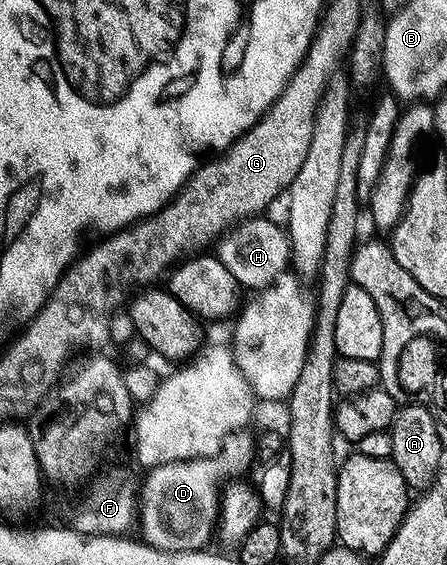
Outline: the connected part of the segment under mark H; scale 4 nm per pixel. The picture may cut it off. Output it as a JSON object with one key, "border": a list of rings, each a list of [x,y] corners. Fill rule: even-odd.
{"border":[[[255,216],[243,219],[232,226],[217,241],[217,258],[228,268],[240,287],[259,292],[271,285],[278,276],[287,271],[292,255],[290,239],[285,229],[267,216]]]}

